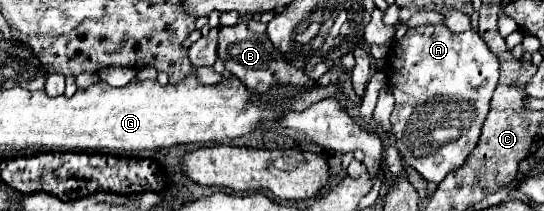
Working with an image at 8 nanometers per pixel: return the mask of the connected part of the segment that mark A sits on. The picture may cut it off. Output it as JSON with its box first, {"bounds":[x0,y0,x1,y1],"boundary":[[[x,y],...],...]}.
{"bounds":[388,24,498,184],"boundary":[[[444,24],[440,26],[416,26],[410,28],[390,50],[388,54],[388,72],[390,72],[390,90],[396,98],[396,108],[392,112],[392,134],[396,138],[396,148],[404,162],[420,172],[428,182],[440,184],[446,174],[454,168],[460,168],[470,152],[478,144],[486,112],[490,110],[490,98],[498,84],[498,58],[486,48],[486,42],[478,32],[452,32]]]}

